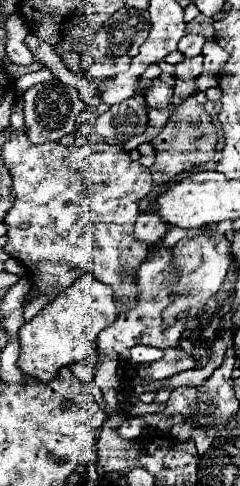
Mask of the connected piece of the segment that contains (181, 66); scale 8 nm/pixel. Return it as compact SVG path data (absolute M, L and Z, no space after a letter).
M203 55L183 59L181 63L175 65L175 77L179 79L195 79L201 75L201 65L203 65Z

